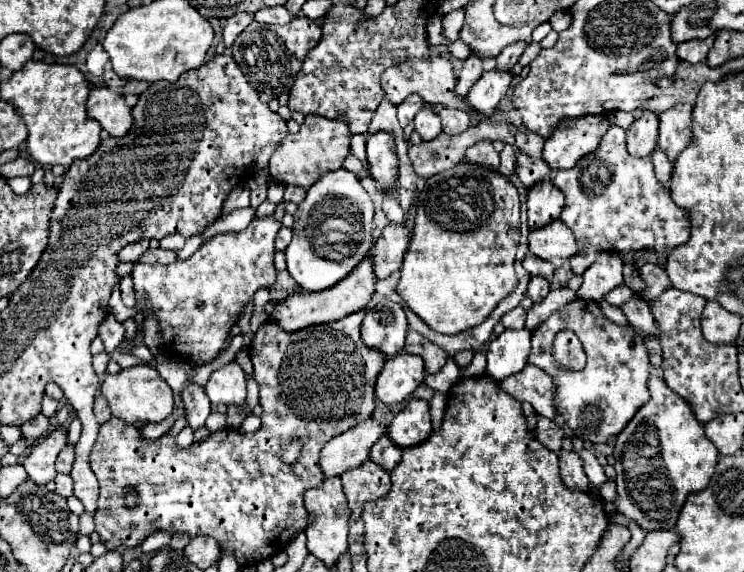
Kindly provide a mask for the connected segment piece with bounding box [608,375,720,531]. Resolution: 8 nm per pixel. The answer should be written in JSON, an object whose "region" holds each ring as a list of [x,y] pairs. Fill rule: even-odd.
{"region":[[[650,375],[648,389],[650,401],[638,409],[616,437],[614,469],[618,473],[618,501],[608,507],[616,507],[644,531],[674,529],[686,495],[702,491],[708,485],[720,453],[704,435],[704,427],[692,413],[690,403],[674,395],[662,377]],[[648,433],[654,435],[654,439],[646,439]]]}

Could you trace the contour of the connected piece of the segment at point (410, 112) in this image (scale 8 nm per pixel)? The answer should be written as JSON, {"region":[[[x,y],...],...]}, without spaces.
{"region":[[[410,95],[408,99],[404,99],[404,101],[398,105],[398,121],[402,123],[402,127],[414,119],[416,111],[418,111],[422,105],[424,105],[424,101],[422,101],[422,97],[418,97],[418,95]]]}

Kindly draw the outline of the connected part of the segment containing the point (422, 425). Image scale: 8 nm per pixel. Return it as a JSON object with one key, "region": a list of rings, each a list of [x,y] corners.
{"region":[[[410,399],[408,405],[394,417],[388,427],[390,439],[402,449],[426,441],[430,433],[430,405],[424,399]]]}

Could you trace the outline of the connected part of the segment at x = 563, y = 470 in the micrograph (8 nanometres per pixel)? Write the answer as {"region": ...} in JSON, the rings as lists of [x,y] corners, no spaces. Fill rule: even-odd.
{"region":[[[560,451],[558,453],[558,459],[560,459],[560,475],[562,475],[562,481],[568,485],[568,487],[582,487],[582,489],[592,489],[594,493],[598,493],[598,489],[594,489],[584,473],[584,467],[582,467],[582,459],[578,453],[574,451]]]}

